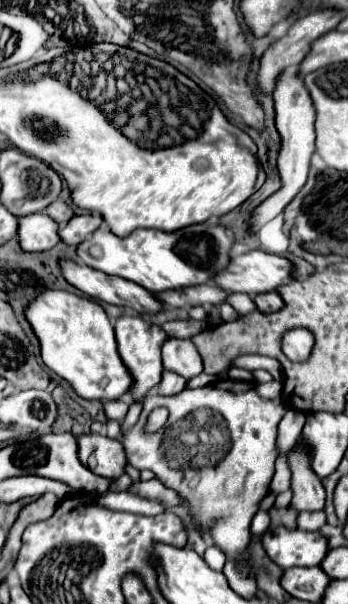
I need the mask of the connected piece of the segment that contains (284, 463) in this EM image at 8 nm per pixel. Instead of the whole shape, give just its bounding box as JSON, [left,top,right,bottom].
[271,449,293,495]

